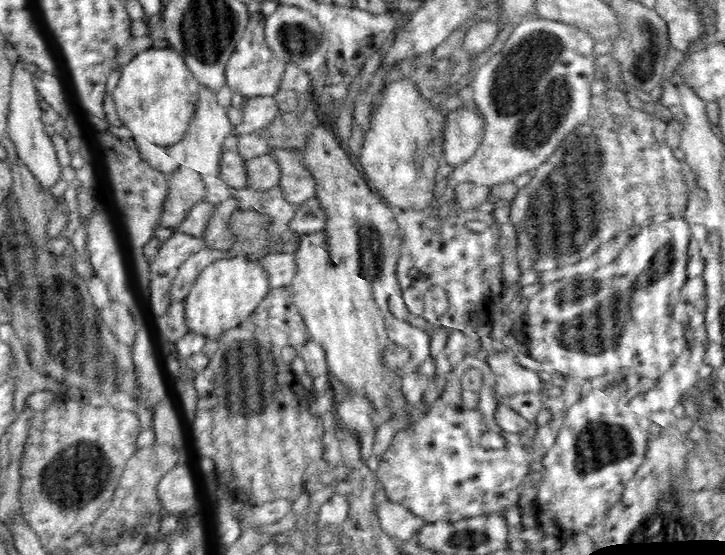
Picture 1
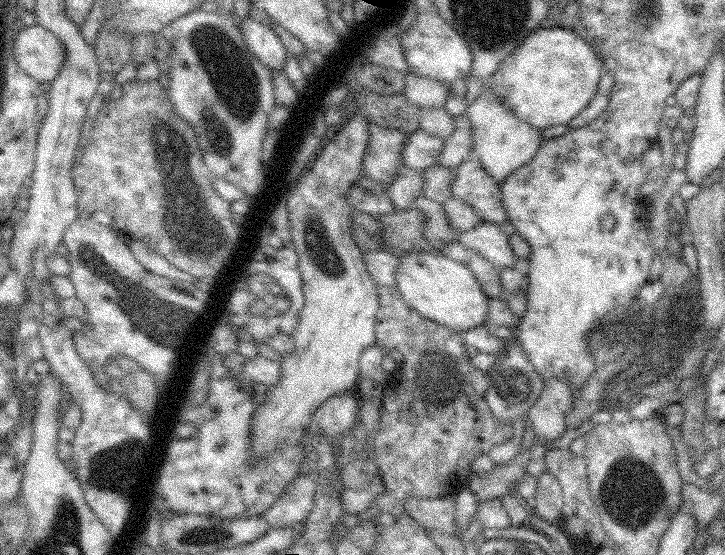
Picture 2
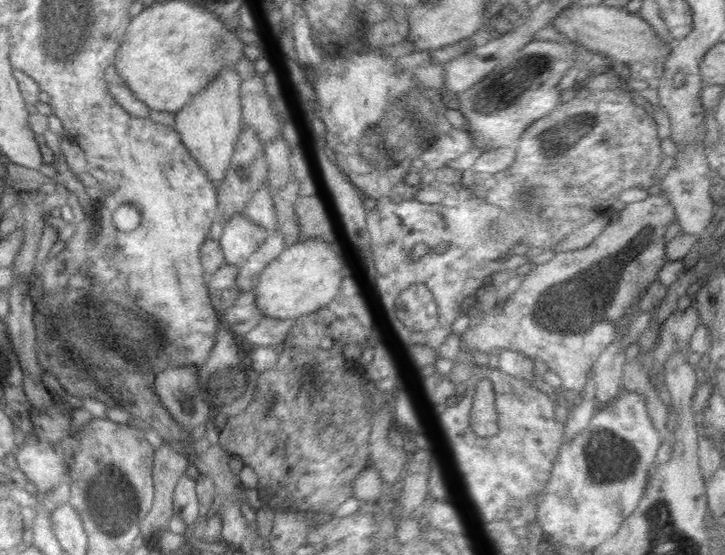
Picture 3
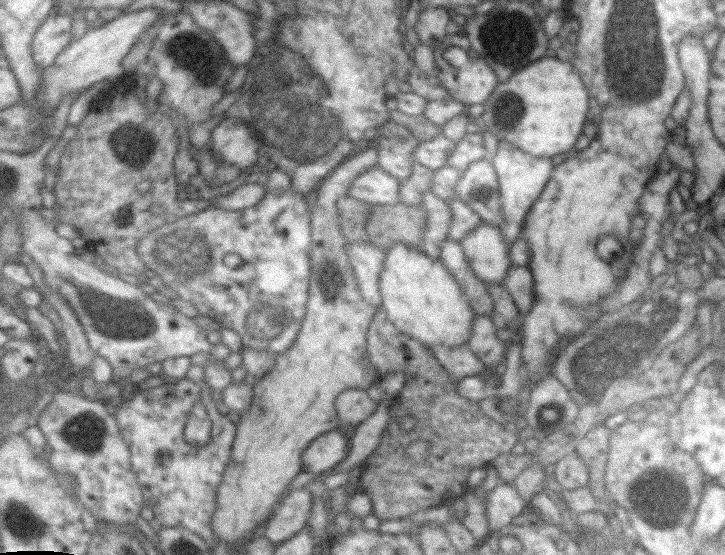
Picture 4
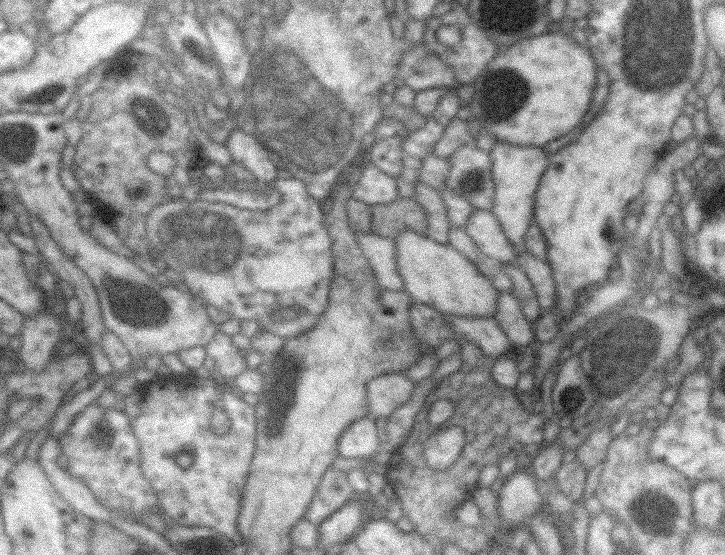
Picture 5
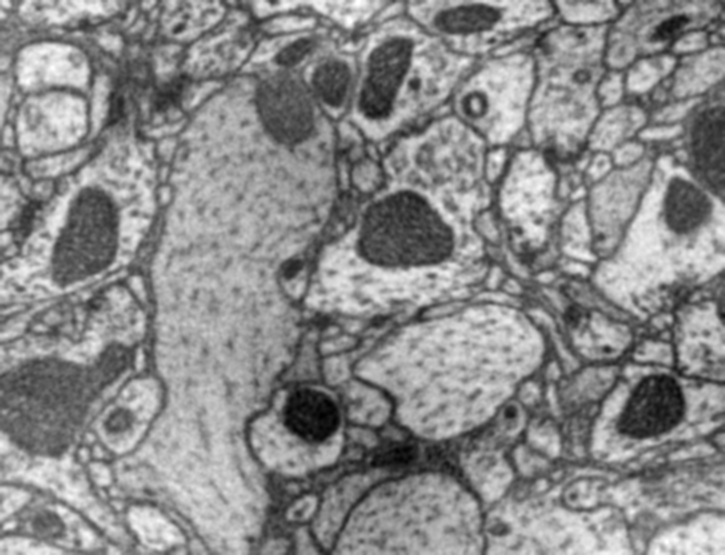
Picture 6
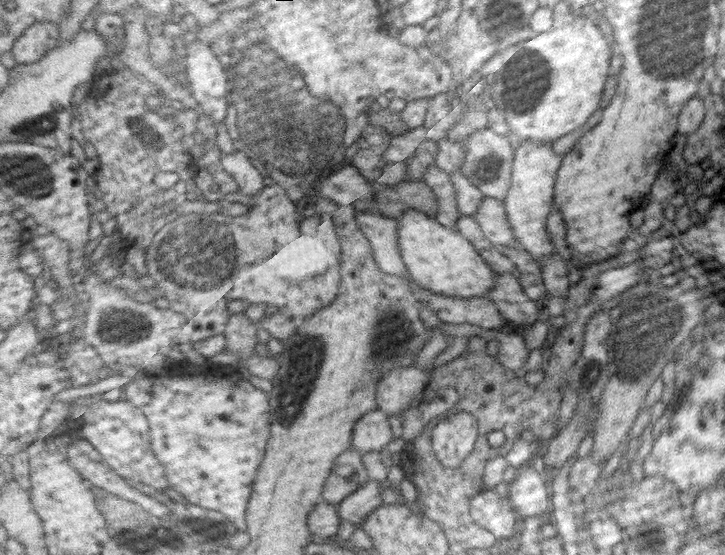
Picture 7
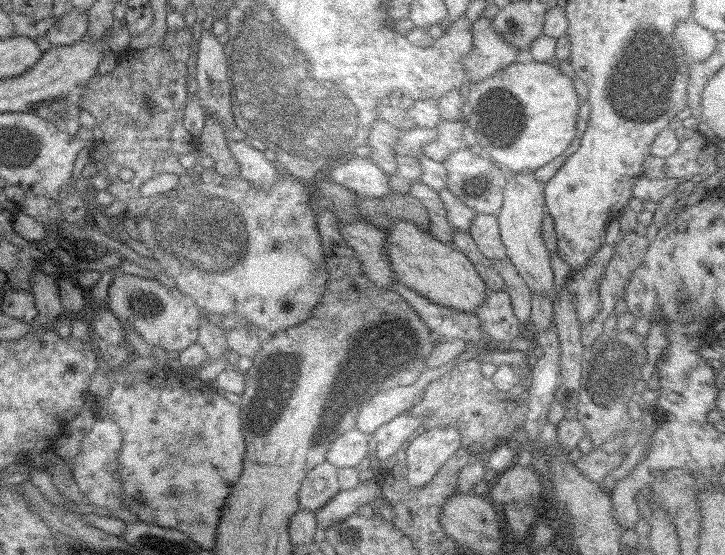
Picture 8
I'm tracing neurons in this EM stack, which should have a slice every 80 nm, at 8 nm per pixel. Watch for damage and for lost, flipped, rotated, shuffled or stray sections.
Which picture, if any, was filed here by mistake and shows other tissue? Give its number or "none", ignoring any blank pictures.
6

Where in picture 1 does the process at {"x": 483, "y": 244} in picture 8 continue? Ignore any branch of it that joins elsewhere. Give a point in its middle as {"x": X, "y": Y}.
{"x": 175, "y": 251}

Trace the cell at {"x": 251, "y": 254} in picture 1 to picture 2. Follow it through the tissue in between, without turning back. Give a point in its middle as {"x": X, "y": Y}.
{"x": 403, "y": 235}

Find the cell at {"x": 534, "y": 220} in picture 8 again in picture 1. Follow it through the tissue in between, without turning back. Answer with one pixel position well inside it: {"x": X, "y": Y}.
{"x": 195, "y": 160}

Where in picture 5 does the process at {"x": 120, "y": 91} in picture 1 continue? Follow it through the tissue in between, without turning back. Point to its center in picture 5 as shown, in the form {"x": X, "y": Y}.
{"x": 535, "y": 92}

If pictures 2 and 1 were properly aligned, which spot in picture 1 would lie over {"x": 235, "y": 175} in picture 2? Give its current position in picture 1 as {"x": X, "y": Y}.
{"x": 511, "y": 159}

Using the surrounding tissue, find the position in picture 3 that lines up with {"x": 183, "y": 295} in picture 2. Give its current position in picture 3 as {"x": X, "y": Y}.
{"x": 556, "y": 271}

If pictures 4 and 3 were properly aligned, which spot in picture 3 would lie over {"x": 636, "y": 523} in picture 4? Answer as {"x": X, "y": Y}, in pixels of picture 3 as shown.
{"x": 130, "y": 538}

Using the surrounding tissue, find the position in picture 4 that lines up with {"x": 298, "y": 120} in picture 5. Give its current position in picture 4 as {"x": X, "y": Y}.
{"x": 295, "y": 105}

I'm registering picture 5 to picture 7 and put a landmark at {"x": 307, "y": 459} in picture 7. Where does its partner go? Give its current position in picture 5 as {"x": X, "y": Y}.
{"x": 295, "y": 471}

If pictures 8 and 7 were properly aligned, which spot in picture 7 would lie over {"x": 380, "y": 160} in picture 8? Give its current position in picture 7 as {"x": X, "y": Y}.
{"x": 360, "y": 166}

